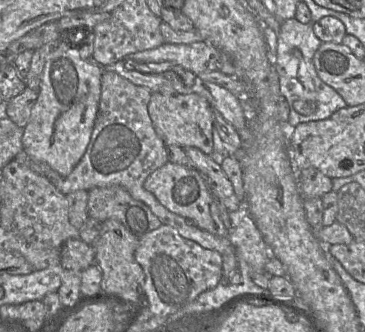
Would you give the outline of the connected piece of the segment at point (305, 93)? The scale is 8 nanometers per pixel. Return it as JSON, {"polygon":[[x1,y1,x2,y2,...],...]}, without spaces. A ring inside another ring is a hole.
{"polygon":[[306,65,305,79,311,79,308,86,304,86,296,77,290,80,289,95,285,98,289,106,289,117,285,124,286,130,303,122,327,119,339,109,348,106,336,90,321,80,315,66],[297,100,315,102,317,104,316,111,310,115,298,113,294,108,294,102]]}

